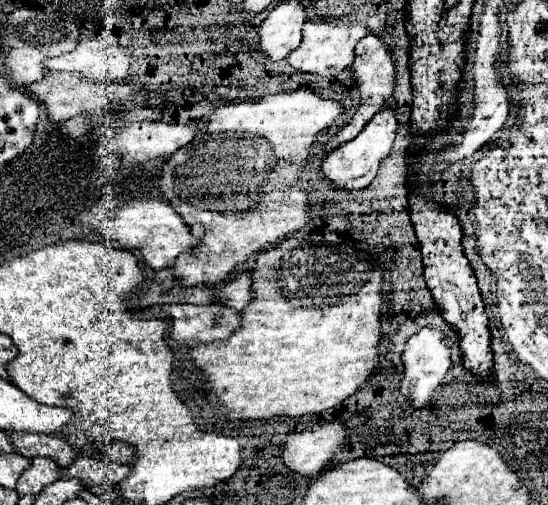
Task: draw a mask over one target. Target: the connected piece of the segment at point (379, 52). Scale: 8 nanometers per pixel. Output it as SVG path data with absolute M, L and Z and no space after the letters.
M366 36L358 42L356 50L354 50L354 62L350 66L350 72L352 72L352 78L356 82L356 88L360 90L360 106L358 106L358 112L352 116L352 120L336 134L332 136L326 146L324 146L324 154L330 154L332 150L336 150L338 146L346 144L346 140L350 138L356 138L364 126L372 120L372 116L382 110L384 102L392 96L394 92L394 84L396 84L396 78L394 78L394 64L392 64L392 52L386 50L384 46L384 40L382 38L374 38L374 36Z

